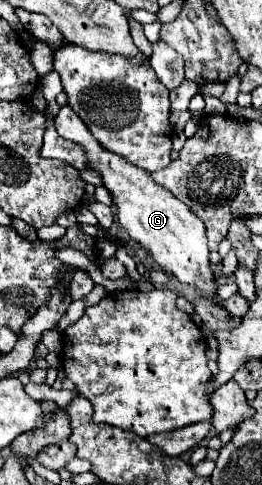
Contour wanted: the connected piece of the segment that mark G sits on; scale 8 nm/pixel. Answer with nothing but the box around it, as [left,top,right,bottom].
[54,105,218,303]

